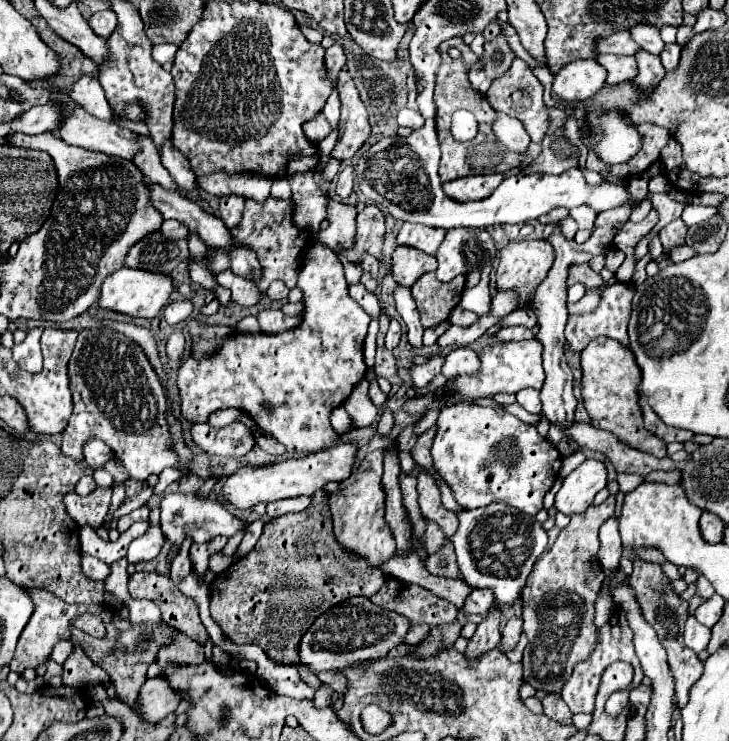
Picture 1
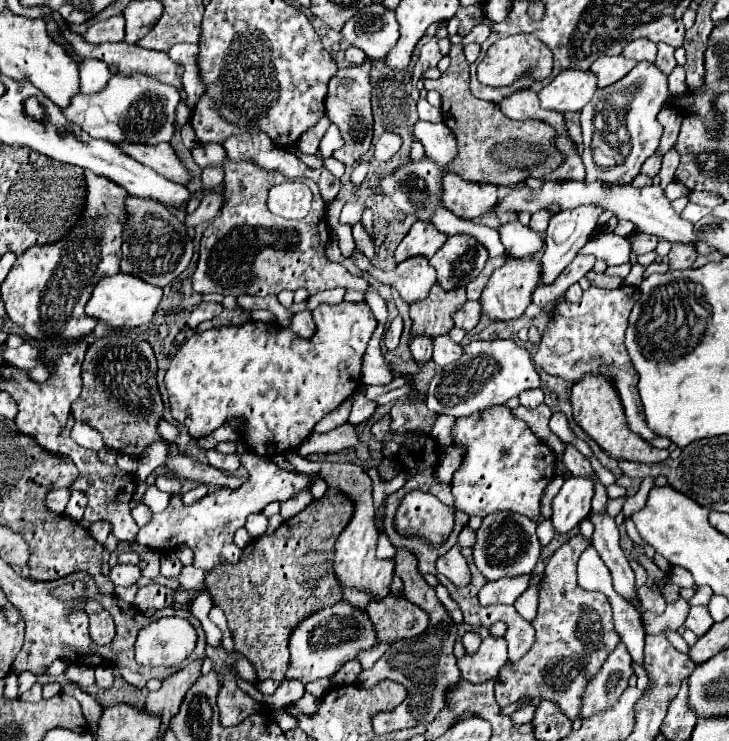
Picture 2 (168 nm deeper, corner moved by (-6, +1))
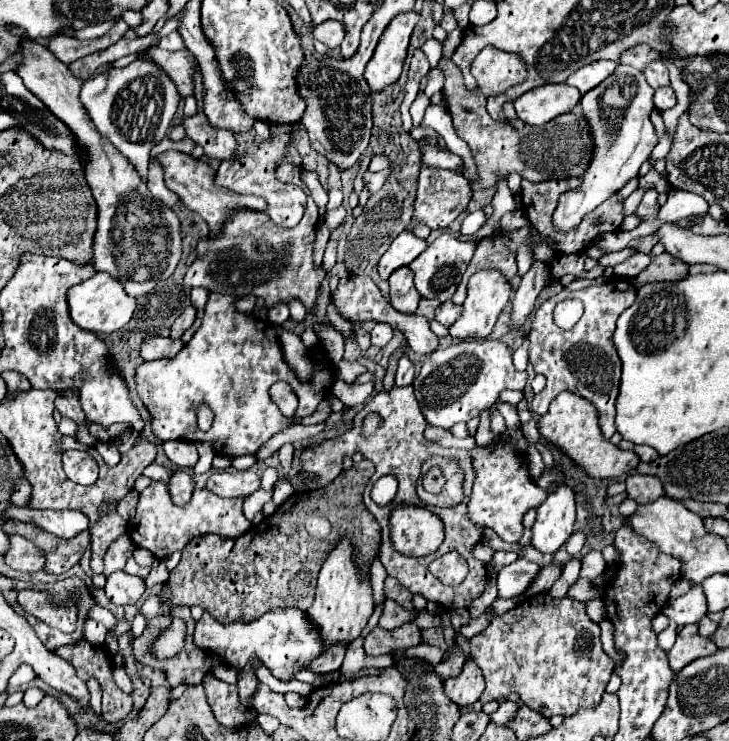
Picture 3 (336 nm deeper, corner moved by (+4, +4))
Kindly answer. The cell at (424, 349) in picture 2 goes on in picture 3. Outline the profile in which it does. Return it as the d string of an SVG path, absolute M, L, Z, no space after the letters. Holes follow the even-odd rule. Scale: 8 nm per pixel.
M402 356L398 362L398 370L396 370L396 386L412 384L412 380L414 380L414 364L408 356Z

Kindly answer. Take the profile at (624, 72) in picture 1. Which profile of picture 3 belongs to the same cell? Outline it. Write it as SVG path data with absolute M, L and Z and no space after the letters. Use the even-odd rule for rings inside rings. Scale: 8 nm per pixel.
M596 60L596 62L590 62L590 64L582 66L580 70L576 70L566 80L566 84L576 86L584 94L584 92L592 90L594 86L598 86L602 80L606 80L614 70L616 70L616 62L612 62L612 60Z

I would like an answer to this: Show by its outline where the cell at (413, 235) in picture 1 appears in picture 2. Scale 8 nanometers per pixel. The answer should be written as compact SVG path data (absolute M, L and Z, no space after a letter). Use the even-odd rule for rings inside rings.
M416 221L408 235L402 239L402 243L394 251L396 265L410 259L410 257L426 257L430 259L444 243L448 235L440 233L432 223L428 221Z

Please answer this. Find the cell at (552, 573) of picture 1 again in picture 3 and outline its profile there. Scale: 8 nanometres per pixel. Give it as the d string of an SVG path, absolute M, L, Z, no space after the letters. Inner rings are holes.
M548 592L536 594L528 602L520 602L514 610L508 610L502 616L492 616L488 628L472 636L470 656L482 668L486 680L486 688L480 696L482 704L494 700L500 702L502 698L506 700L512 692L518 692L526 706L538 710L546 718L556 715L568 717L580 707L596 706L614 670L614 662L602 650L600 626L586 614L586 602L578 602L570 596L552 598Z

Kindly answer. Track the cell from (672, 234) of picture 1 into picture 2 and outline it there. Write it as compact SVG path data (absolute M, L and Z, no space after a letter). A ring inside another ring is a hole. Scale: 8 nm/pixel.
M672 245L670 255L668 255L670 271L692 267L692 263L696 261L696 257L698 257L698 253L696 253L696 249L692 249L690 245Z

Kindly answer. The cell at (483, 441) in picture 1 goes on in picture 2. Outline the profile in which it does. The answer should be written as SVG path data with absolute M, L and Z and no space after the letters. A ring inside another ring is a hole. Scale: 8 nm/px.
M498 405L486 409L484 413L474 413L472 417L464 417L454 425L454 443L466 445L464 463L458 467L452 479L452 493L454 493L454 507L458 511L468 513L470 517L486 517L496 511L514 511L532 521L540 519L540 497L544 487L556 475L556 457L554 453L538 441L538 437L526 427L524 421L516 419L506 405Z

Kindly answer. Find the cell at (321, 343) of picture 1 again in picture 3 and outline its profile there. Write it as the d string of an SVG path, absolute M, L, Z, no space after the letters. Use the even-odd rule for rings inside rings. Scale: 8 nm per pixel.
M210 294L202 326L192 340L168 360L144 362L136 370L136 384L142 402L152 414L152 428L160 440L210 440L220 456L256 454L274 434L286 430L294 420L310 416L320 400L324 400L336 380L334 368L324 346L310 350L314 374L310 380L298 380L294 370L284 360L284 352L276 334L276 326L268 320L242 314L234 308L234 296ZM286 380L296 392L300 404L294 418L286 418L268 390L274 382ZM206 404L214 412L214 422L208 432L196 428L200 406Z

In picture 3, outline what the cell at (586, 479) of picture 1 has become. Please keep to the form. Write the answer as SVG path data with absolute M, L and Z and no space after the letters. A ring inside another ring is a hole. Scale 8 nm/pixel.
M556 486L536 510L532 544L546 554L556 552L574 532L576 494L570 486Z

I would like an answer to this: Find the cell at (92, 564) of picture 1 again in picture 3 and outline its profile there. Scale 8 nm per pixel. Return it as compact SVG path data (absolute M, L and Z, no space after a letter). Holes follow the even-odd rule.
M124 570L114 572L106 578L106 596L114 602L114 604L134 604L146 590L144 580L132 574L126 574Z

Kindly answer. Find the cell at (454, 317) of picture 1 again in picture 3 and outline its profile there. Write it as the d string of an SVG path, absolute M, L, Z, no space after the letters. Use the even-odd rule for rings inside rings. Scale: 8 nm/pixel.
M448 300L448 302L440 304L440 308L436 310L436 320L440 324L444 324L446 328L450 328L460 318L460 314L462 314L462 306L458 306L452 300Z

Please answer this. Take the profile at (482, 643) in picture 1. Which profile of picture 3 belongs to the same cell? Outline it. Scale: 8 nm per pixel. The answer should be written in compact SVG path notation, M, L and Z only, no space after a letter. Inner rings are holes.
M468 656L462 672L458 676L446 678L444 690L446 690L448 698L452 702L456 702L458 706L466 706L466 704L476 702L484 690L482 670L478 670L478 664Z

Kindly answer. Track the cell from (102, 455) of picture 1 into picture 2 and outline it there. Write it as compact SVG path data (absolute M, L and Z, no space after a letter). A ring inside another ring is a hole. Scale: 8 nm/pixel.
M74 423L72 431L70 431L70 437L72 437L80 447L86 447L86 449L100 451L100 449L104 447L104 441L102 441L100 433L96 433L90 425L84 425L84 423Z

